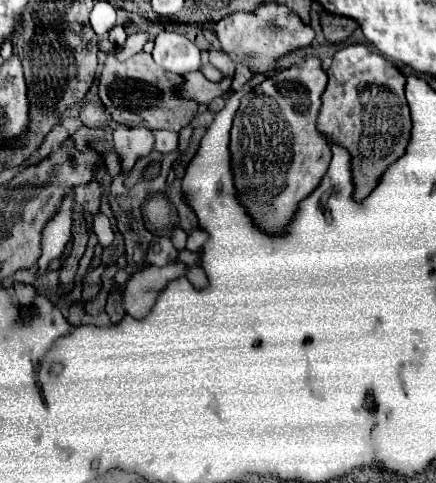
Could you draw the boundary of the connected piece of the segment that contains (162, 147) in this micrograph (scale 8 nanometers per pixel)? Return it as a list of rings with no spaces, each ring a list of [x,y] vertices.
[[[156,130],[154,136],[156,136],[156,146],[154,146],[156,152],[170,154],[170,152],[174,152],[178,148],[178,132],[172,132],[172,130]]]

